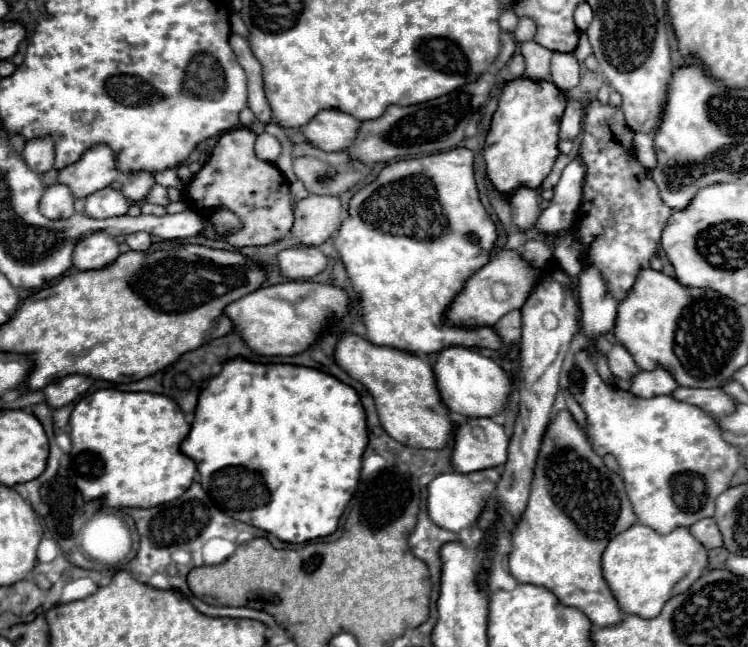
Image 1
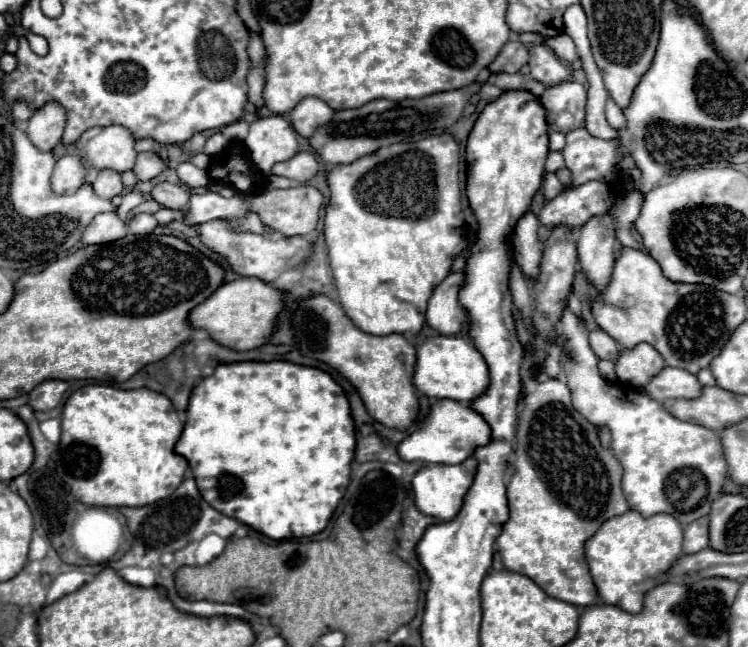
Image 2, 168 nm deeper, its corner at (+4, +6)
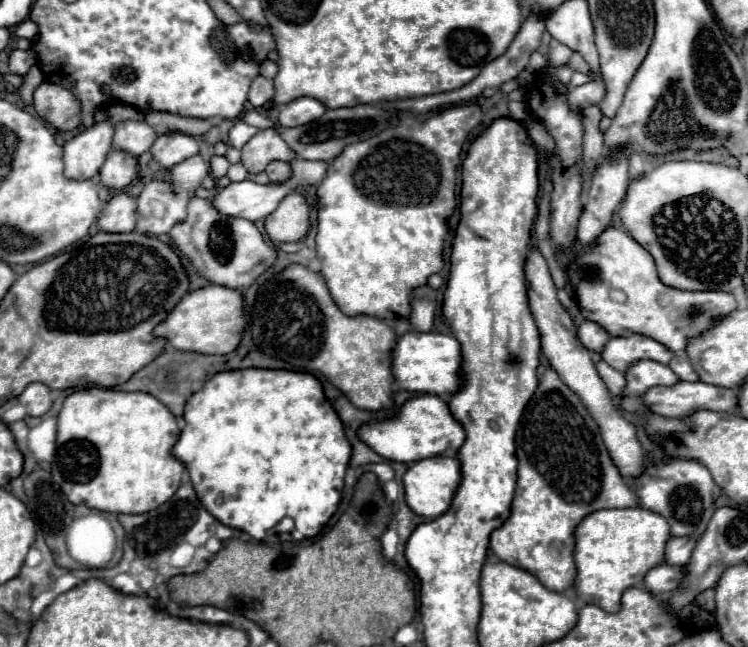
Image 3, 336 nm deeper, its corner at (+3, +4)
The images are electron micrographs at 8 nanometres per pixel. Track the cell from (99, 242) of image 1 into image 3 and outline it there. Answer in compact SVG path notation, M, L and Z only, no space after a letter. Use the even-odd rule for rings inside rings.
M117 193L103 207L97 227L103 233L131 233L135 229L137 201L129 193Z

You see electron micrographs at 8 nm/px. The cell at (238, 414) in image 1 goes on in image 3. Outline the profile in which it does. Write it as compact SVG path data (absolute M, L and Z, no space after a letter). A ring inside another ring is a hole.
M257 367L217 373L201 391L189 397L185 423L173 455L185 463L205 509L223 525L241 529L257 541L275 541L275 527L283 517L291 517L295 527L289 539L301 541L319 535L337 511L351 459L351 445L337 411L325 397L323 385L315 375ZM219 495L223 495L221 505L215 503Z

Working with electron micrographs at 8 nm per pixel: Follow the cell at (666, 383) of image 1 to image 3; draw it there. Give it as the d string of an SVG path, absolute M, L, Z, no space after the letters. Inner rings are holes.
M631 335L631 337L611 337L601 353L603 361L613 369L625 373L633 363L641 359L651 359L657 363L667 365L673 353L663 347L661 343L645 337L645 335Z

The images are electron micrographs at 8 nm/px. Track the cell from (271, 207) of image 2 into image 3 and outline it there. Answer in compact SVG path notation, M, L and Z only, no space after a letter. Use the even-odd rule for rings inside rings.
M289 193L279 207L265 217L265 231L271 241L301 241L311 227L309 205L301 193Z

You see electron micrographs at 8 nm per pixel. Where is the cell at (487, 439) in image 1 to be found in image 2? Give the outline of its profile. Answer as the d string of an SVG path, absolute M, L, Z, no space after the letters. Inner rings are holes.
M438 399L430 413L418 427L398 443L396 451L402 461L424 461L424 463L444 463L444 465L458 465L466 457L474 453L476 447L486 445L490 441L490 427L488 423L470 409L468 403L452 401L452 399Z

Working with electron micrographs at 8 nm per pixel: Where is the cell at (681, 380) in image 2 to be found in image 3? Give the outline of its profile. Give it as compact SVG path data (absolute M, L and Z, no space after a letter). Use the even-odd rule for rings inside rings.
M649 359L629 367L629 371L625 371L625 379L627 379L627 387L623 395L635 395L635 397L643 397L651 387L657 385L671 387L679 383L679 377L667 365L653 363Z

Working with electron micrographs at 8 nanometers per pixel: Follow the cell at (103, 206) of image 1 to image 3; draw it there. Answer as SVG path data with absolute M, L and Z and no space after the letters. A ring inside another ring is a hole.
M111 151L99 171L99 181L115 191L127 189L135 181L137 159L123 151Z

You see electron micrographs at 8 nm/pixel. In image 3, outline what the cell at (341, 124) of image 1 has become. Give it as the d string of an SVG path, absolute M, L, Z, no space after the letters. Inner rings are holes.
M301 97L295 99L293 103L287 103L281 107L279 113L279 123L283 127L299 127L305 125L313 119L319 119L325 113L325 105L313 97Z

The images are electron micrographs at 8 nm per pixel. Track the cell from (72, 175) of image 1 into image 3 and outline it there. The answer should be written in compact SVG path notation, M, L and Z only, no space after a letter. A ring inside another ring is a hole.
M121 121L115 123L113 133L113 151L125 151L133 157L149 151L157 133L145 121Z

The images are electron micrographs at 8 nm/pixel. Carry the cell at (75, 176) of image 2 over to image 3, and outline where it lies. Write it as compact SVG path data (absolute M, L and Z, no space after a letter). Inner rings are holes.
M95 123L77 137L65 143L65 171L67 179L93 179L99 173L101 163L111 151L113 123Z

